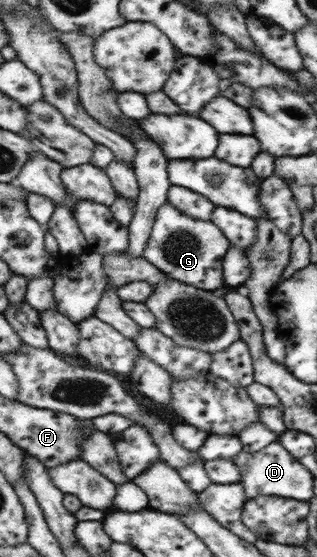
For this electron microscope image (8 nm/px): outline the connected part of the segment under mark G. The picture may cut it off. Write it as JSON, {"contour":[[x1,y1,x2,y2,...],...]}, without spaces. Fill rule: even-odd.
{"contour":[[166,201,156,211,143,258,170,279,200,290,216,292,224,287,223,259,231,247,230,241,214,223,194,219]]}

